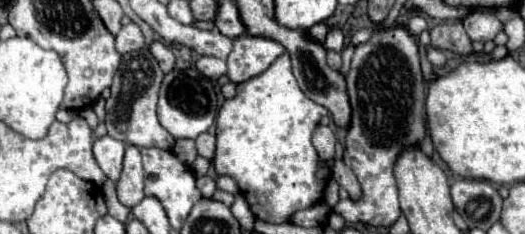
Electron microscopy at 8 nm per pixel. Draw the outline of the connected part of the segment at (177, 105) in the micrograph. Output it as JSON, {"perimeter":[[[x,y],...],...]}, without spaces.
{"perimeter":[[[196,68],[172,70],[164,76],[160,88],[160,100],[158,100],[158,118],[160,124],[174,138],[192,138],[192,140],[198,138],[214,124],[216,108],[218,108],[218,100],[212,82],[206,76],[202,76]]]}

